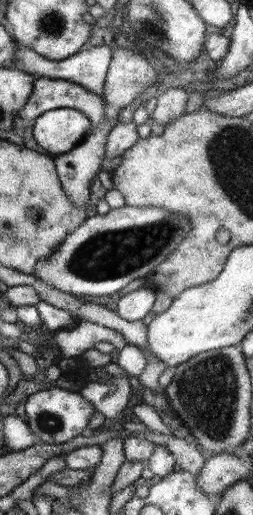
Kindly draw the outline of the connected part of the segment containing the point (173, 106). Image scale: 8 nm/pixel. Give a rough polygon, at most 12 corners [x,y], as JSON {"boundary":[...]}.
{"boundary":[[184,88],[156,95],[149,121],[163,127],[181,114],[187,103]]}

